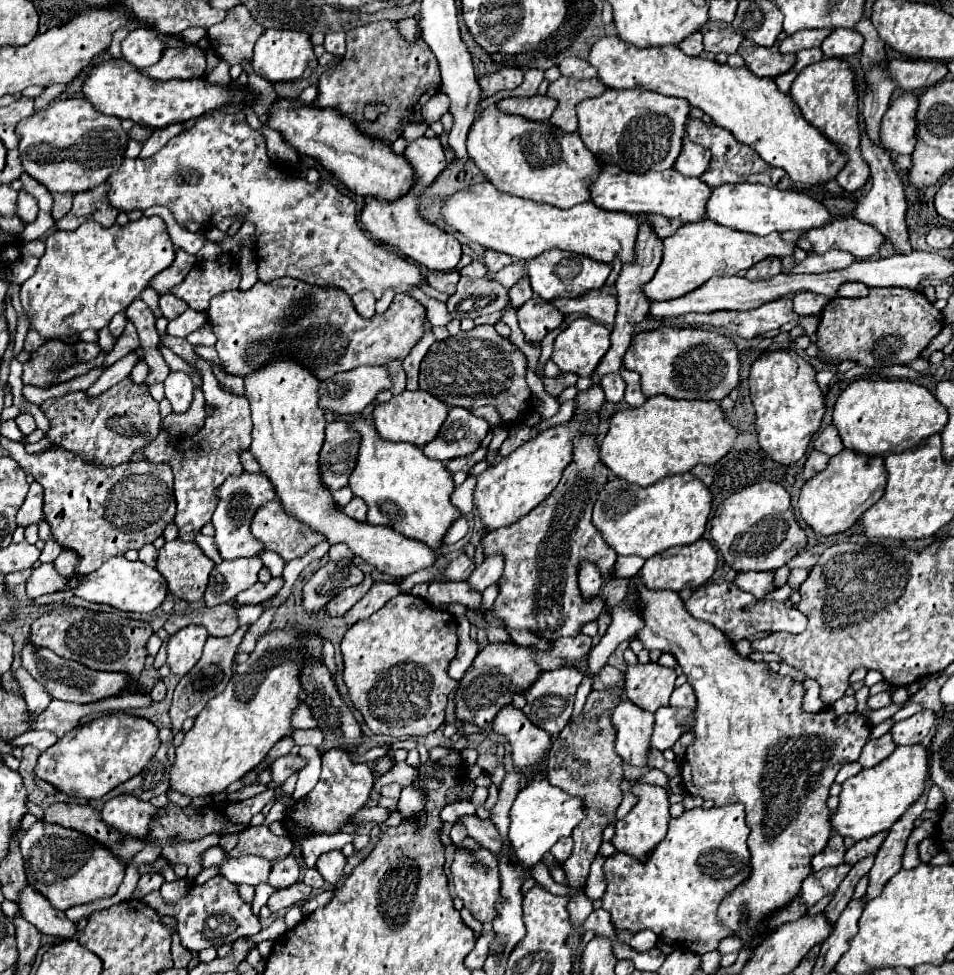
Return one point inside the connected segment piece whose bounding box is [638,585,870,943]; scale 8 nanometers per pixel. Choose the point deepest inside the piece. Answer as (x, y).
(753, 745)

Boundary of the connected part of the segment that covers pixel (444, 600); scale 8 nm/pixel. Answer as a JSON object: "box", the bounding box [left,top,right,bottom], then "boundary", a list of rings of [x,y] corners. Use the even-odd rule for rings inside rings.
{"box":[426,581,482,609],"boundary":[[[434,581],[428,585],[428,593],[426,593],[426,601],[432,603],[434,607],[442,607],[448,603],[462,603],[470,609],[476,609],[480,605],[482,595],[478,591],[472,591],[468,587],[468,583],[442,583],[442,581]]]}

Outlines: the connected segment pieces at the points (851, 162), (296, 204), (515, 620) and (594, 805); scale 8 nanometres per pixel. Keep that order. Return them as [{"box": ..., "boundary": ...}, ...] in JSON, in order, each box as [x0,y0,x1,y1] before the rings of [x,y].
[{"box":[790,59,870,191],"boundary":[[[822,59],[810,67],[804,67],[790,87],[792,101],[800,107],[804,119],[814,125],[828,141],[838,145],[840,153],[846,153],[848,161],[840,169],[836,181],[844,191],[860,189],[870,169],[860,153],[860,125],[858,125],[858,97],[854,87],[854,73],[844,59]]]},{"box":[106,113,422,299],"boundary":[[[214,113],[200,117],[190,129],[172,137],[156,155],[148,159],[124,159],[120,169],[106,179],[110,187],[108,201],[118,211],[144,211],[152,205],[164,205],[172,211],[176,223],[186,229],[188,223],[196,223],[202,229],[214,227],[226,217],[244,215],[246,221],[256,225],[256,257],[258,257],[258,279],[270,283],[278,277],[294,277],[306,283],[316,283],[322,287],[334,285],[344,289],[348,295],[368,289],[376,299],[384,289],[394,287],[398,293],[416,287],[422,281],[420,269],[410,261],[402,259],[394,251],[376,245],[364,235],[356,223],[356,201],[336,189],[328,181],[310,183],[304,177],[292,177],[292,171],[274,163],[266,153],[266,141],[260,131],[246,123],[244,113]]]},{"box":[482,433,616,641],"boundary":[[[580,433],[572,441],[574,457],[564,469],[560,485],[554,493],[534,507],[534,511],[510,527],[488,531],[482,537],[484,557],[500,553],[504,557],[504,573],[498,579],[498,597],[492,605],[494,621],[504,629],[534,629],[538,637],[556,641],[580,633],[580,627],[598,619],[604,609],[602,597],[582,597],[578,589],[578,569],[582,561],[596,563],[604,583],[614,573],[616,553],[606,545],[590,517],[594,501],[610,471],[600,463],[596,451],[596,435]]]},{"box":[544,691,624,891],"boundary":[[[592,691],[584,705],[584,713],[580,717],[574,717],[574,721],[570,721],[560,731],[560,735],[554,739],[552,749],[548,753],[548,765],[544,773],[546,779],[552,785],[564,789],[568,795],[580,797],[586,809],[586,819],[572,833],[572,839],[574,839],[572,855],[562,865],[570,881],[570,887],[578,891],[584,889],[586,877],[590,873],[590,863],[602,843],[602,831],[614,821],[614,813],[622,801],[620,783],[624,781],[624,769],[622,769],[624,761],[614,751],[616,731],[610,725],[610,711],[622,699],[624,697],[616,691]]]}]

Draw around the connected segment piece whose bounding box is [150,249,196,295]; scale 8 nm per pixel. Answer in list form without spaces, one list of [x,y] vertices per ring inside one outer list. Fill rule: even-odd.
[[[176,249],[174,263],[166,271],[158,273],[158,277],[154,277],[150,281],[150,287],[154,287],[160,295],[162,293],[168,293],[174,285],[178,285],[190,273],[190,269],[194,265],[196,265],[196,257],[194,255],[190,255],[190,253],[182,251],[182,249]]]

